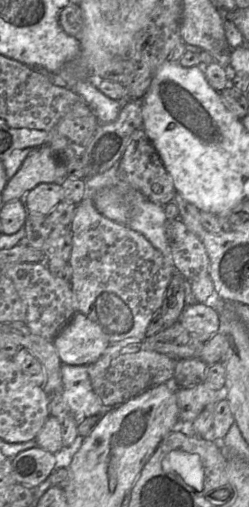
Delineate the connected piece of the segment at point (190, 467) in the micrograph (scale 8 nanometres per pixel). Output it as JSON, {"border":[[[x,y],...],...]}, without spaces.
{"border":[[[173,450],[163,459],[162,466],[181,476],[184,482],[196,491],[203,489],[203,468],[197,454]]]}

